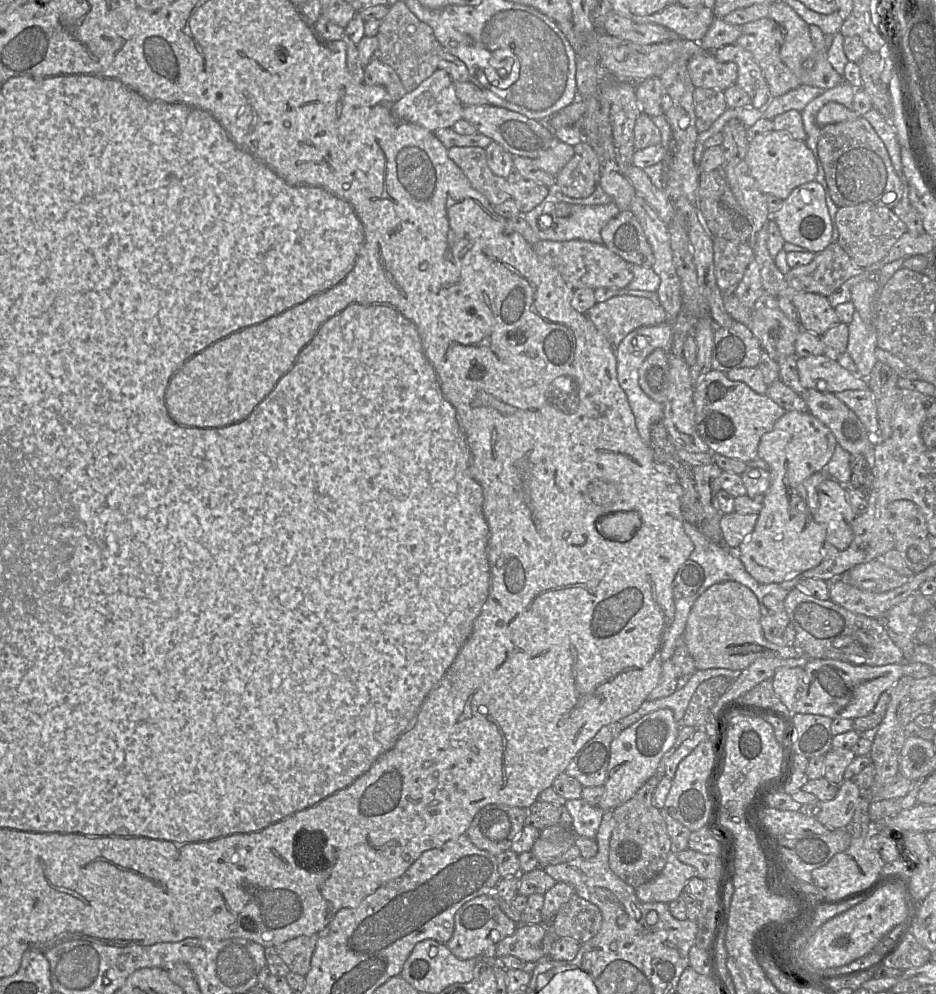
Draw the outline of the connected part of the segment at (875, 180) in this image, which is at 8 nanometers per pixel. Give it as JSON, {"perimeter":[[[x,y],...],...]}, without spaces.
{"perimeter":[[[863,117],[822,127],[817,151],[831,199],[839,208],[873,204],[893,209],[905,195],[884,143]]]}

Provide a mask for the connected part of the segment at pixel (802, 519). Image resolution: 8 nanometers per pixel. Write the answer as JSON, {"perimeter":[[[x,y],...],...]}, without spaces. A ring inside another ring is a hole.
{"perimeter":[[[786,411],[776,421],[773,429],[762,435],[758,445],[758,457],[764,460],[769,467],[770,487],[763,495],[763,506],[758,514],[753,532],[736,550],[747,572],[758,583],[780,584],[815,568],[823,560],[822,546],[825,541],[826,528],[814,520],[813,514],[808,508],[804,481],[812,474],[824,469],[837,444],[832,431],[809,411]]]}

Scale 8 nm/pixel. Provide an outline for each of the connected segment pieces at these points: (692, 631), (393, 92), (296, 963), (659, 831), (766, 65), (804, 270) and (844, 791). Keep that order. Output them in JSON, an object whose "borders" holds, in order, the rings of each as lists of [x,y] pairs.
{"borders":[[[[725,581],[710,586],[692,606],[683,640],[697,670],[746,669],[758,658],[795,658],[801,655],[793,646],[778,646],[763,635],[761,613],[756,595],[743,584]]],[[[378,58],[371,59],[364,67],[364,83],[384,87],[392,102],[400,100],[407,93],[395,70]]],[[[318,934],[298,936],[277,945],[276,952],[290,971],[306,976],[318,941]]],[[[654,775],[634,796],[613,811],[614,827],[610,838],[609,866],[625,883],[637,888],[657,876],[671,852],[671,840],[661,811],[653,806],[652,796],[662,778]]],[[[765,17],[741,25],[741,35],[735,42],[753,54],[771,97],[784,95],[800,86],[797,77],[780,57],[784,37],[785,29],[773,19]]],[[[832,242],[810,263],[791,268],[784,277],[791,294],[806,292],[828,297],[849,278],[864,272],[864,267],[856,265],[837,242]]],[[[844,780],[838,787],[833,800],[802,805],[800,812],[814,818],[829,829],[844,828],[852,821],[859,803],[861,790],[849,780]]]]}

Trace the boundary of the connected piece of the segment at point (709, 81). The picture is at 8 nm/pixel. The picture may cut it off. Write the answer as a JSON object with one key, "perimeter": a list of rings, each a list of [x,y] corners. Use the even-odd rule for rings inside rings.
{"perimeter":[[[714,51],[693,56],[688,61],[688,71],[695,87],[714,88],[724,91],[736,83],[738,67],[734,62],[719,62]]]}

